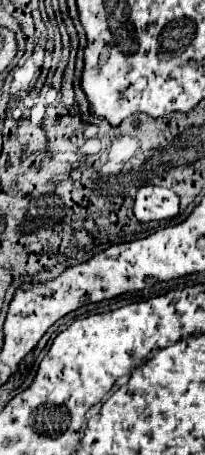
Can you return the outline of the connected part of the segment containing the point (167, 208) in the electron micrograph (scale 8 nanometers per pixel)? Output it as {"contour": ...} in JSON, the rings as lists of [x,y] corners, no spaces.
{"contour":[[[144,185],[138,189],[136,203],[134,203],[134,215],[138,221],[160,221],[160,219],[172,219],[178,215],[180,199],[174,191],[156,185]]]}

